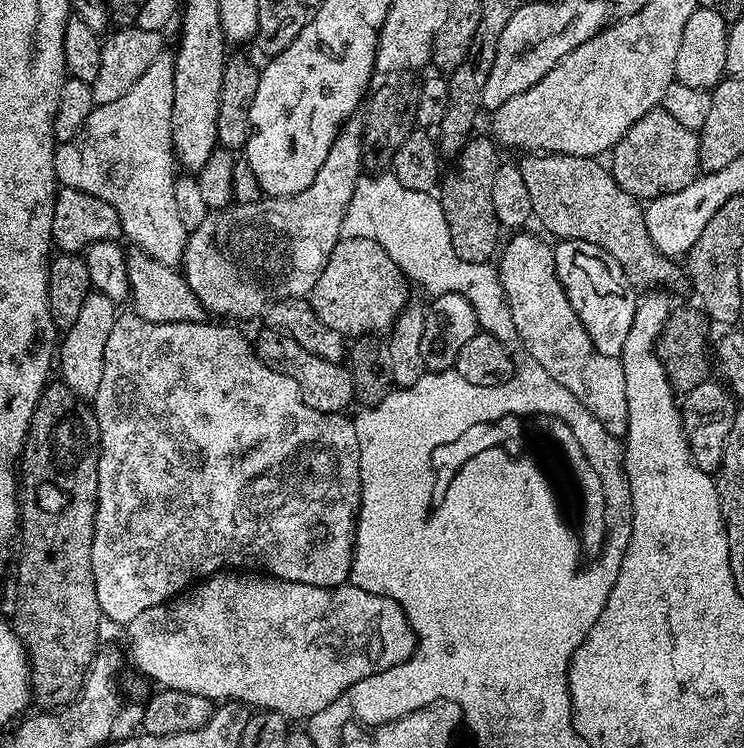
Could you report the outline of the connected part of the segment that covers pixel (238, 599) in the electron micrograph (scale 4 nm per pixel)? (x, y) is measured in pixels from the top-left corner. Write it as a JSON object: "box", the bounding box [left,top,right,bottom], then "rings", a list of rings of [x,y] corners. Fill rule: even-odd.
{"box":[126,570,414,721],"rings":[[[221,570],[215,576],[209,576],[187,589],[186,594],[172,597],[166,604],[150,606],[150,610],[142,610],[134,622],[126,626],[128,632],[128,648],[132,651],[132,660],[139,671],[149,681],[157,680],[160,688],[177,688],[190,694],[202,694],[213,702],[239,702],[253,709],[265,712],[277,712],[287,716],[289,721],[303,721],[309,716],[318,714],[318,710],[326,710],[334,698],[338,698],[348,687],[363,684],[366,676],[378,676],[381,668],[394,668],[401,660],[411,660],[414,651],[414,633],[412,625],[404,615],[404,608],[389,596],[379,596],[373,592],[362,590],[354,583],[339,584],[337,588],[310,586],[302,582],[279,580],[277,576],[257,574],[252,570]]]}

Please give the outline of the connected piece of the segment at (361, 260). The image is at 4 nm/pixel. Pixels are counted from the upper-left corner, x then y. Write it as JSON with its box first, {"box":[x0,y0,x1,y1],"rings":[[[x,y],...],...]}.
{"box":[310,237,410,338],"rings":[[[343,237],[334,246],[314,290],[310,303],[314,314],[330,330],[338,330],[345,338],[359,338],[373,334],[384,334],[391,329],[396,319],[404,313],[410,303],[408,297],[410,281],[404,272],[370,238]]]}

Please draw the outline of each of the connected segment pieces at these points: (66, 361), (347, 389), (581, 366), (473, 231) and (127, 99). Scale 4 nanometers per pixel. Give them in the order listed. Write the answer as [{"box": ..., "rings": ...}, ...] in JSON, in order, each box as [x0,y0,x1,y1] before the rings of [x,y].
[{"box":[58,290,118,398],"rings":[[[94,290],[86,298],[86,303],[82,305],[74,326],[70,326],[63,333],[58,344],[59,379],[75,396],[95,398],[98,394],[98,386],[102,386],[106,338],[110,338],[110,330],[114,330],[117,315],[118,304],[108,298],[106,294]]]},{"box":[254,326,356,413],"rings":[[[264,326],[264,329],[254,336],[254,347],[258,358],[266,362],[266,366],[298,382],[298,390],[306,406],[314,406],[314,410],[319,412],[343,413],[344,407],[350,402],[353,403],[356,391],[352,385],[352,374],[343,363],[335,364],[326,358],[318,358],[318,354],[310,354],[310,350],[302,350],[302,346],[294,342],[294,338],[271,326]]]},{"box":[498,234,628,437],"rings":[[[524,234],[513,235],[516,237],[503,245],[498,256],[500,285],[514,314],[515,339],[528,351],[525,352],[527,359],[538,362],[554,382],[566,386],[610,435],[623,437],[628,431],[628,399],[626,374],[619,359],[602,354],[590,342],[590,334],[586,334],[578,314],[574,314],[574,306],[570,306],[570,298],[566,298],[562,282],[558,282],[553,245],[547,239],[520,235]]]},{"box":[438,135,502,264],"rings":[[[473,135],[468,145],[460,149],[454,160],[456,169],[443,177],[438,192],[440,205],[446,214],[446,226],[450,226],[450,242],[458,258],[483,264],[497,255],[502,244],[502,226],[498,222],[498,214],[494,214],[494,178],[502,163],[501,149],[495,139],[485,136]]]},{"box":[54,51,190,268],"rings":[[[171,51],[160,52],[122,98],[95,105],[82,131],[57,147],[54,166],[63,187],[94,194],[114,206],[129,245],[176,268],[183,261],[190,229],[178,218],[178,200],[174,198],[178,161],[172,146],[173,59]]]}]

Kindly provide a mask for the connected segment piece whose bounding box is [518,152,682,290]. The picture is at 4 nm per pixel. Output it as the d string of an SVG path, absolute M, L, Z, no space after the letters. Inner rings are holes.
M556 152L547 154L524 154L518 160L518 167L522 170L522 178L526 182L526 190L530 193L533 217L549 232L549 237L556 236L561 240L585 240L610 254L622 266L626 278L637 290L656 290L660 284L672 284L679 276L682 276L680 268L675 259L664 256L650 242L650 234L646 230L644 221L644 208L641 201L635 196L626 194L622 186L612 176L607 167L599 163L599 159L591 156L559 156Z

